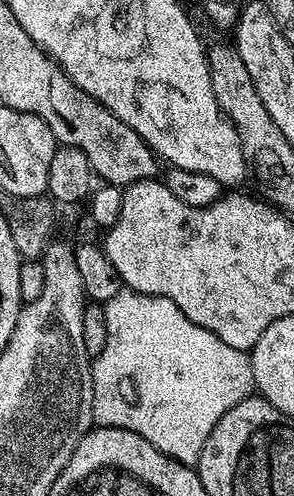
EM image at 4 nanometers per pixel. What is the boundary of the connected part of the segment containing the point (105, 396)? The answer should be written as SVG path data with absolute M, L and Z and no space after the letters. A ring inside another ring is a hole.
M123 290L105 301L106 341L104 350L93 357L90 373L94 387L94 424L104 428L132 430L140 438L148 438L160 450L182 464L197 465L200 450L208 442L208 434L224 418L232 406L246 400L255 391L250 352L236 350L228 342L220 342L216 334L196 326L168 298Z

